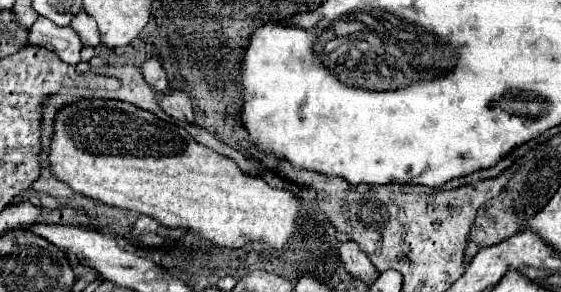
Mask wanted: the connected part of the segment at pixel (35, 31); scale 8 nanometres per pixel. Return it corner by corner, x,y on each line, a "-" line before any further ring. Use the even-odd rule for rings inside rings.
39,16
37,22
29,28
29,44
49,48
67,64
81,62
83,44
79,36
73,32
73,28
71,26
61,28
43,16

